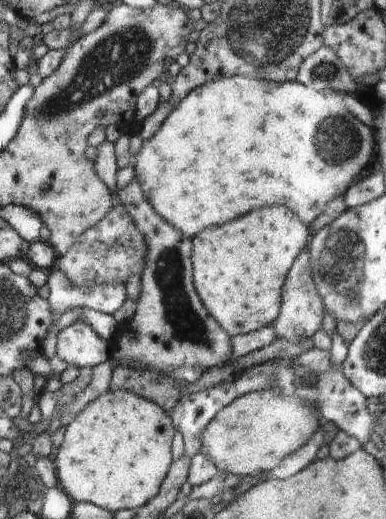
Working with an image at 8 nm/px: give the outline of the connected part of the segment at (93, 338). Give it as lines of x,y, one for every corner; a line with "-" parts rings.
74,321
57,334
57,355
69,365
94,369
110,358
110,347
88,324

